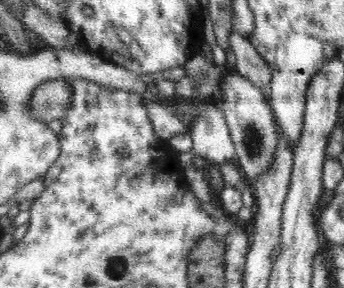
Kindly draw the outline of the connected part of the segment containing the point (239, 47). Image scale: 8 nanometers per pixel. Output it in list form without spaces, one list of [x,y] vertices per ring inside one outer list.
[[[233,30],[230,34],[230,47],[237,59],[238,74],[248,78],[258,87],[268,88],[273,73],[250,41]]]

